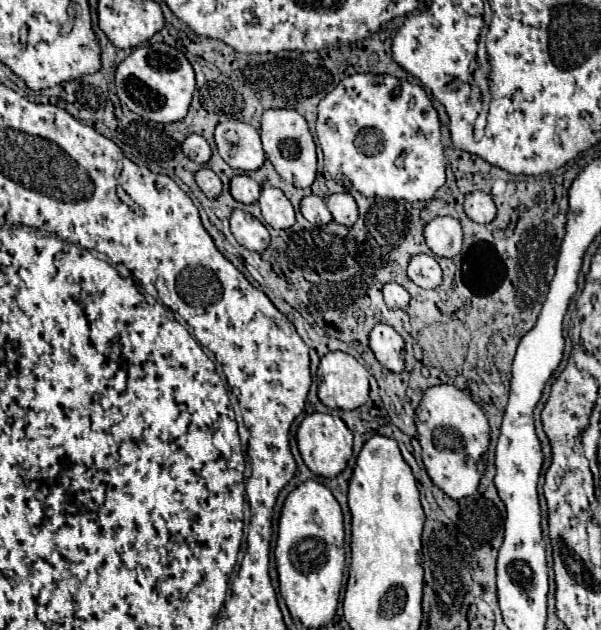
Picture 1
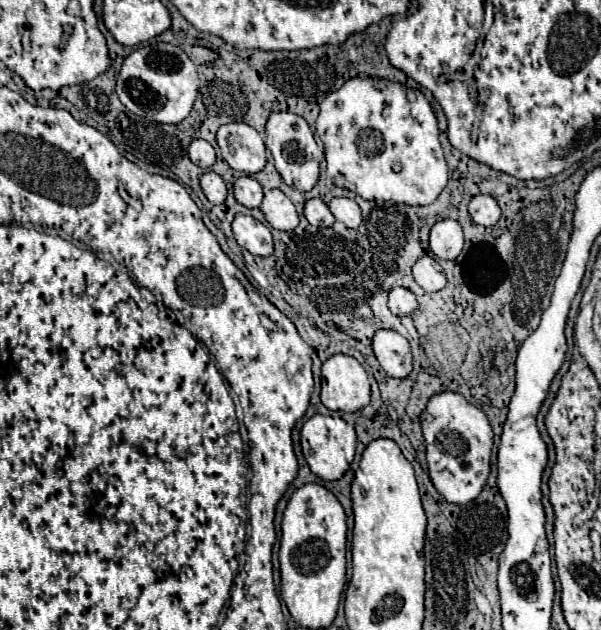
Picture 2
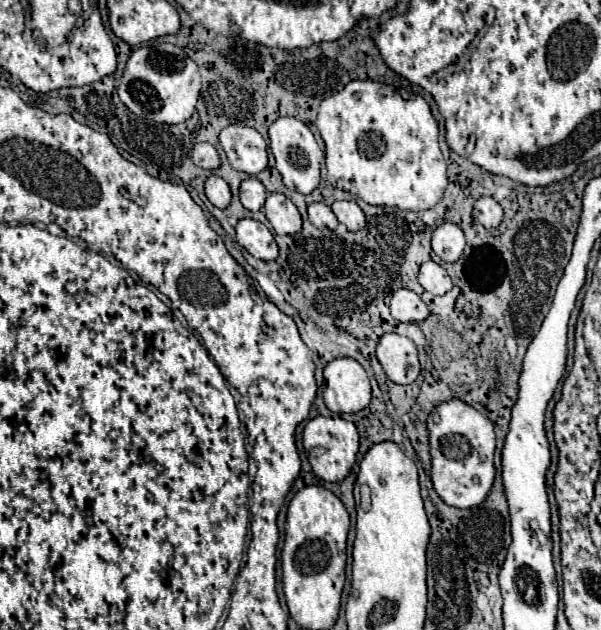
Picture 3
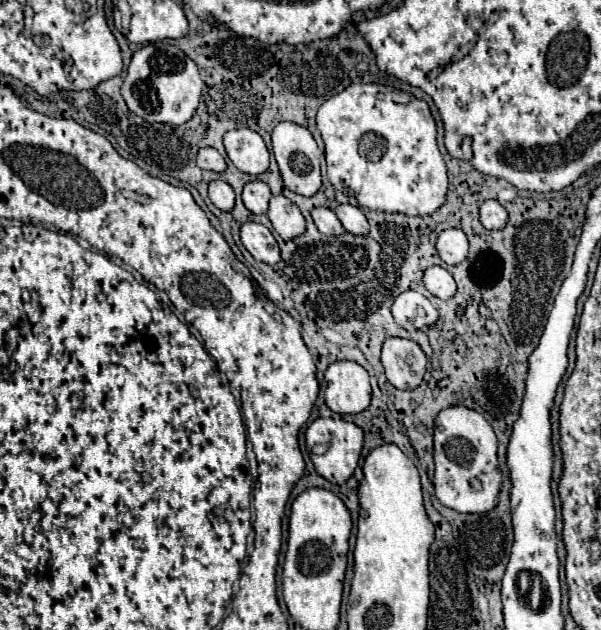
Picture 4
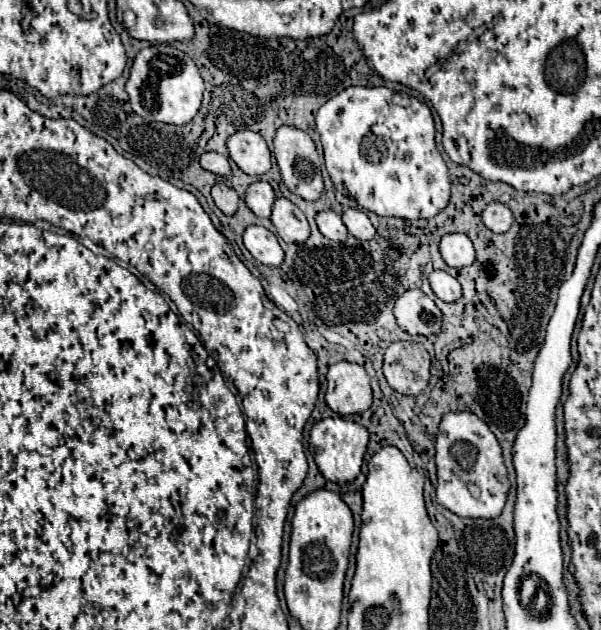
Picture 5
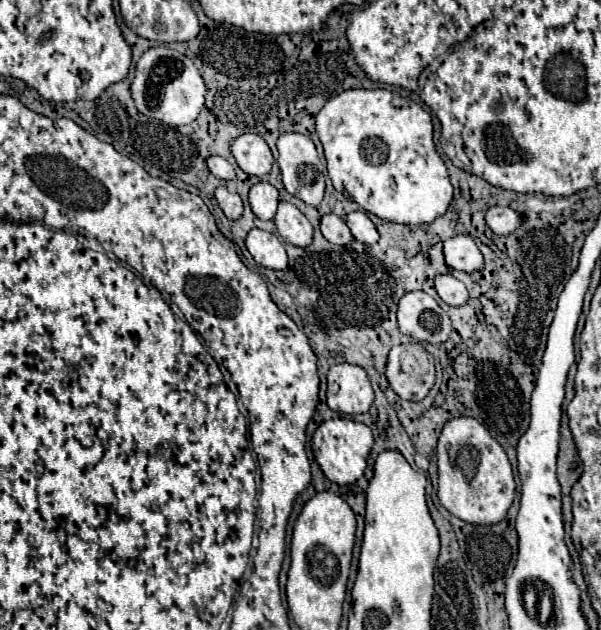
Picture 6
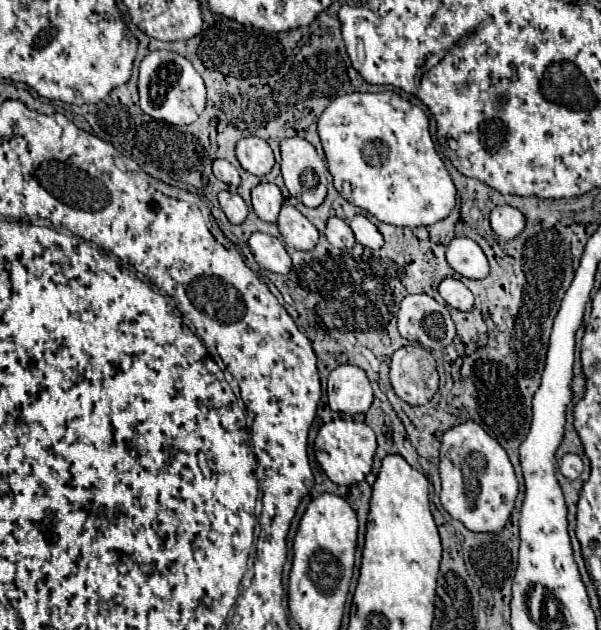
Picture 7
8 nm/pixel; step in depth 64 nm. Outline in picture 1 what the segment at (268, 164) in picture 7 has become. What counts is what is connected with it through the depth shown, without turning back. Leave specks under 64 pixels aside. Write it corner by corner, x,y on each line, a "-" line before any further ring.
226,120
216,126
216,146
220,156
236,170
258,170
266,156
262,150
260,134
250,124
238,120

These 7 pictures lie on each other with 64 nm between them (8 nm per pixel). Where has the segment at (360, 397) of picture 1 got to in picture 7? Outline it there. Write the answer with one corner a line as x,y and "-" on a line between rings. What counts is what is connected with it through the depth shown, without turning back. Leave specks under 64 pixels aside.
338,366
328,376
328,404
336,412
358,414
372,404
372,386
366,372
358,366

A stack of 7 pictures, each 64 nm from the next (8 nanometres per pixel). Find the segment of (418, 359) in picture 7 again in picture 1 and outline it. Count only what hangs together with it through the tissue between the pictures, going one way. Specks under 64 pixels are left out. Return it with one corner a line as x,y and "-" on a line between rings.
376,324
370,332
370,348
386,370
404,372
404,338
392,326

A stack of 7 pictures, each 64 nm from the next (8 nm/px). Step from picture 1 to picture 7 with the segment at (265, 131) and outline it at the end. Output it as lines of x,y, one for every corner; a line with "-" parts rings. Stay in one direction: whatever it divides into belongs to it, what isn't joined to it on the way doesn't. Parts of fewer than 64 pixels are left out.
288,138
280,144
284,184
298,202
318,208
326,198
326,162
304,138

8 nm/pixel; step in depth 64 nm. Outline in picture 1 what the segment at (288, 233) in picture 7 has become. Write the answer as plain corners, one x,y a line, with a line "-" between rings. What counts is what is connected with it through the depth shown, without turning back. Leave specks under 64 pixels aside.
262,188
260,194
260,210
264,220
272,226
272,228
292,228
296,218
294,218
294,208
290,204
290,200
284,196
284,192
280,188

